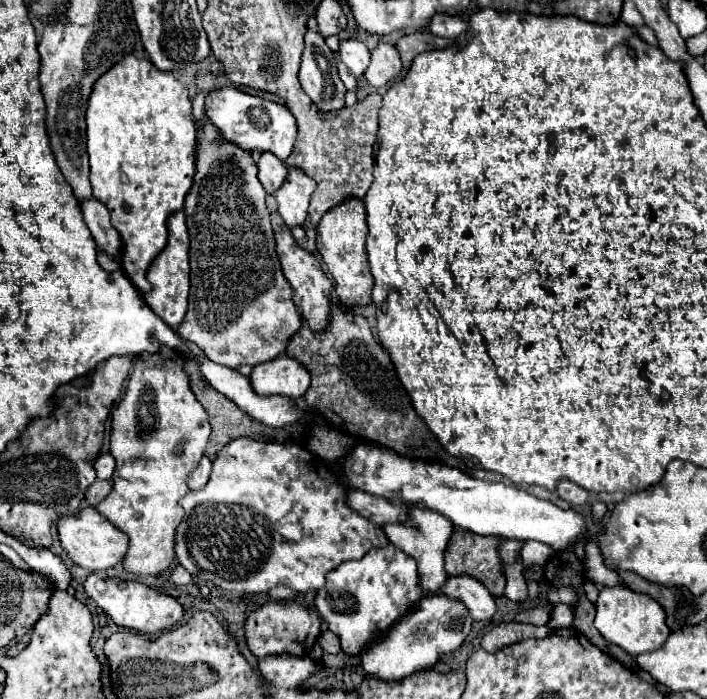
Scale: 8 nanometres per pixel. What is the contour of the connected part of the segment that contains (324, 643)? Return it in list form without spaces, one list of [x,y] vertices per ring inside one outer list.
[[[323,631],[323,633],[321,633],[321,637],[319,637],[319,645],[323,647],[323,651],[333,653],[333,655],[337,655],[337,653],[341,651],[339,637],[337,637],[335,633],[331,633],[331,631]]]

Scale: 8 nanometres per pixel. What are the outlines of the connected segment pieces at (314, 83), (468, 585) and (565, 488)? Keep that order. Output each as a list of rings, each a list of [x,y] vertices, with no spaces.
[[[311,29],[305,35],[299,83],[323,113],[337,111],[345,105],[345,87],[339,79],[333,51],[325,45],[325,39]]]
[[[449,575],[435,595],[461,601],[467,607],[473,621],[491,619],[493,613],[497,611],[495,599],[487,591],[487,587],[479,579],[473,579],[471,575]]]
[[[561,479],[561,481],[557,483],[555,491],[557,491],[557,495],[559,495],[561,499],[565,499],[565,501],[571,503],[571,505],[585,505],[585,503],[587,503],[587,497],[589,497],[589,493],[587,493],[583,487],[579,487],[577,483],[567,481],[567,479]]]

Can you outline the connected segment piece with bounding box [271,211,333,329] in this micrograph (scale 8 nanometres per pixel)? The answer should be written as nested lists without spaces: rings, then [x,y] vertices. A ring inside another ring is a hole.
[[[271,211],[271,227],[273,227],[273,233],[275,233],[275,251],[277,251],[283,275],[293,289],[293,303],[299,307],[301,315],[311,323],[311,329],[327,327],[327,311],[331,307],[329,295],[331,295],[333,283],[323,273],[319,259],[313,253],[295,245],[295,239],[293,239],[289,227],[283,223],[283,219],[277,211]]]

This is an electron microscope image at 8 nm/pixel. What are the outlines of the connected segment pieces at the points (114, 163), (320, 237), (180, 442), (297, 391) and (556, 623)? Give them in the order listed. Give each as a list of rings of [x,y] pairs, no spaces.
[[[129,55],[119,61],[107,75],[99,77],[95,91],[91,93],[87,107],[87,153],[91,161],[89,181],[93,195],[103,201],[111,213],[111,223],[119,231],[125,251],[121,269],[131,279],[131,283],[147,293],[151,289],[145,279],[145,271],[155,259],[155,255],[167,243],[167,217],[179,211],[185,203],[185,195],[193,185],[195,175],[195,121],[191,119],[191,99],[183,83],[179,83],[171,71],[159,71],[147,59],[137,59]]]
[[[347,199],[345,203],[337,205],[317,225],[317,251],[325,261],[331,277],[335,279],[335,293],[345,307],[373,303],[371,299],[373,275],[365,253],[365,237],[367,237],[365,207],[359,199]]]
[[[161,347],[159,353],[139,355],[135,359],[125,397],[111,419],[111,455],[117,461],[117,469],[113,473],[113,491],[97,505],[97,511],[129,535],[129,551],[123,559],[123,567],[135,575],[157,575],[171,565],[175,527],[179,525],[179,519],[183,519],[179,501],[189,491],[187,475],[203,457],[211,435],[207,413],[189,389],[183,361],[185,359],[169,347]]]
[[[277,355],[275,359],[253,367],[251,385],[259,395],[287,395],[299,399],[311,385],[311,373],[297,359]]]
[[[555,605],[555,611],[551,615],[551,621],[547,623],[551,629],[571,627],[571,607],[569,605]]]

